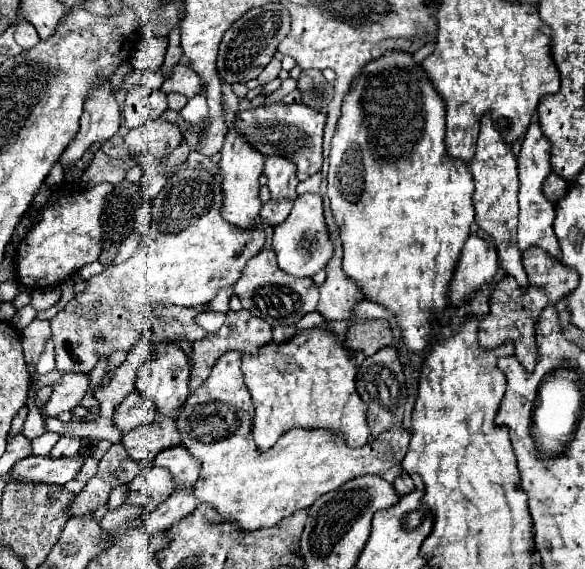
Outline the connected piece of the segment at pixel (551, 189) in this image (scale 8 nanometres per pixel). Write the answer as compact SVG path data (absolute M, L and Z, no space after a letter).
M552 173L552 175L546 179L542 191L544 191L544 195L546 195L548 201L558 203L558 201L566 195L566 191L568 191L568 183L566 183L564 179L558 179L558 177Z

